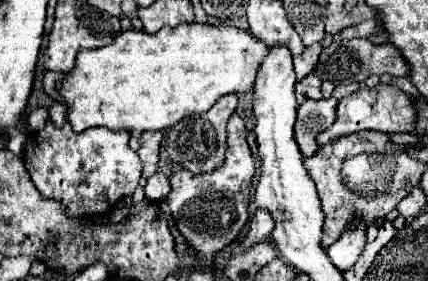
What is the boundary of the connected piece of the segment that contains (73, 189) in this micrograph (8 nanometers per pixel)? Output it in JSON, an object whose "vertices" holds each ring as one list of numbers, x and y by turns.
{"vertices":[[48,123,42,131,32,133,26,141,24,163,44,199,60,201,68,217,94,217,114,209,118,201,132,195,140,183,142,161,128,147,130,131,110,131,104,127,72,133,70,125,56,129]]}

